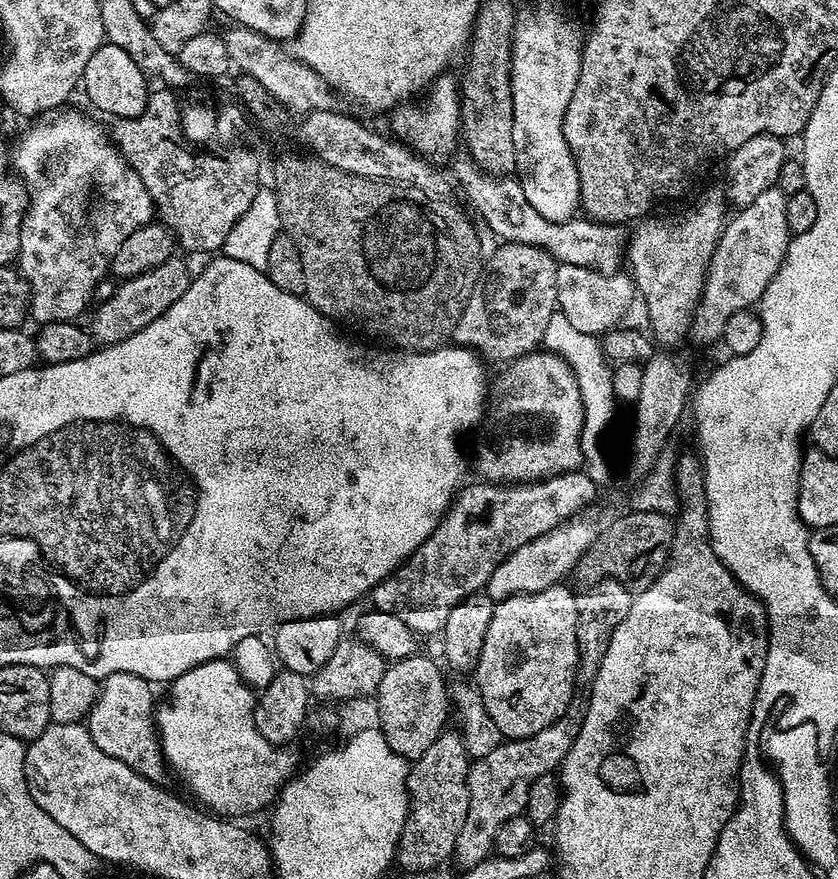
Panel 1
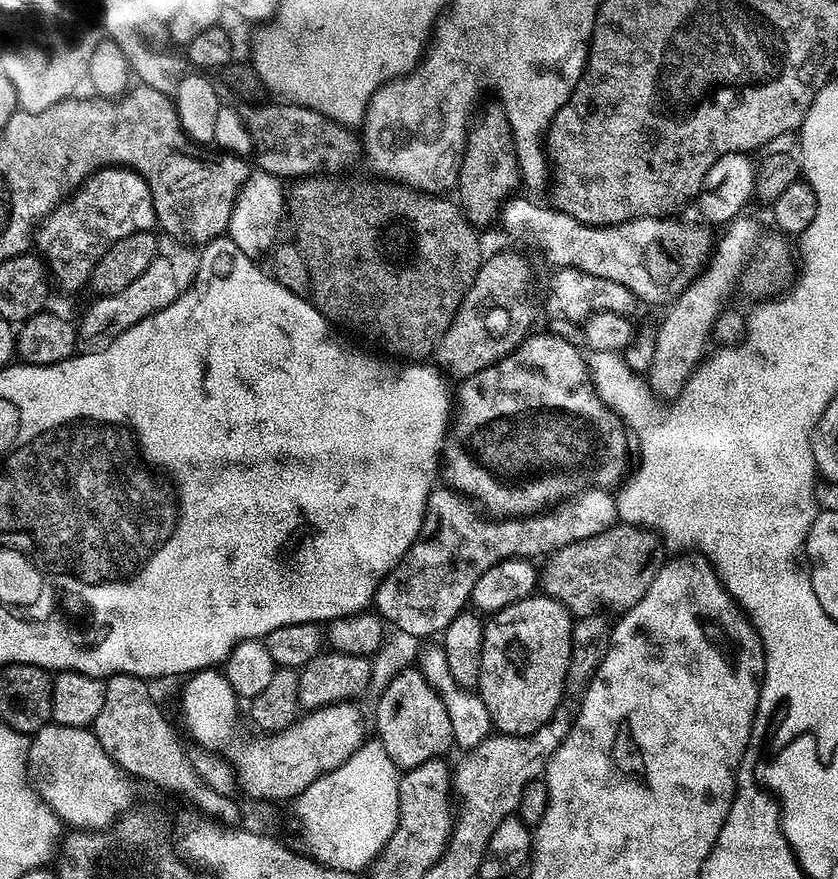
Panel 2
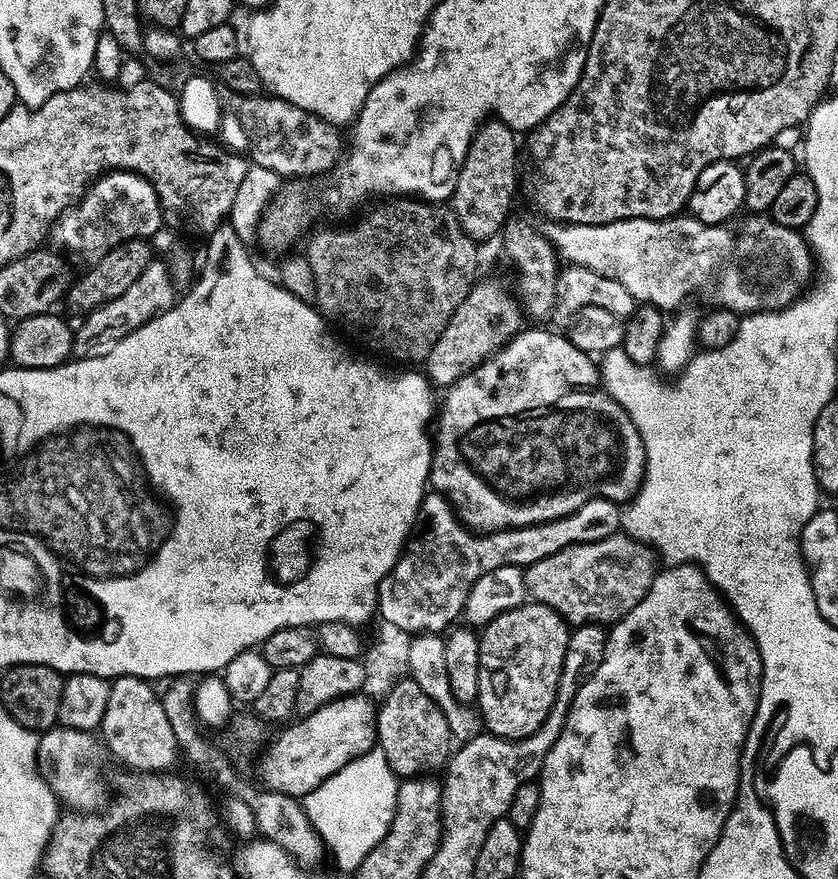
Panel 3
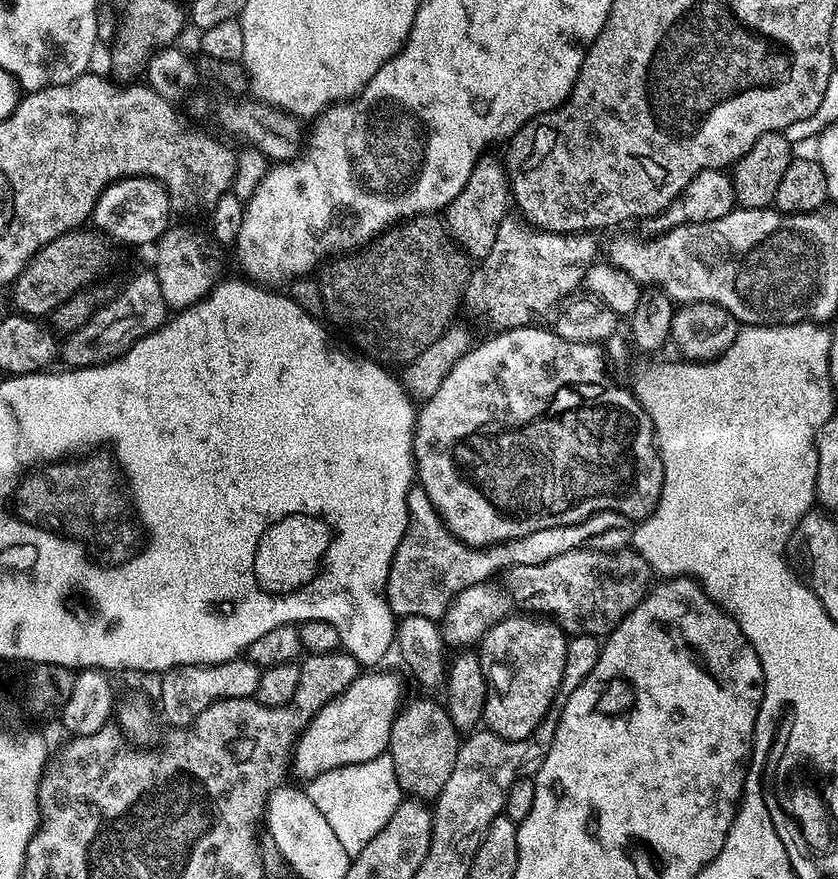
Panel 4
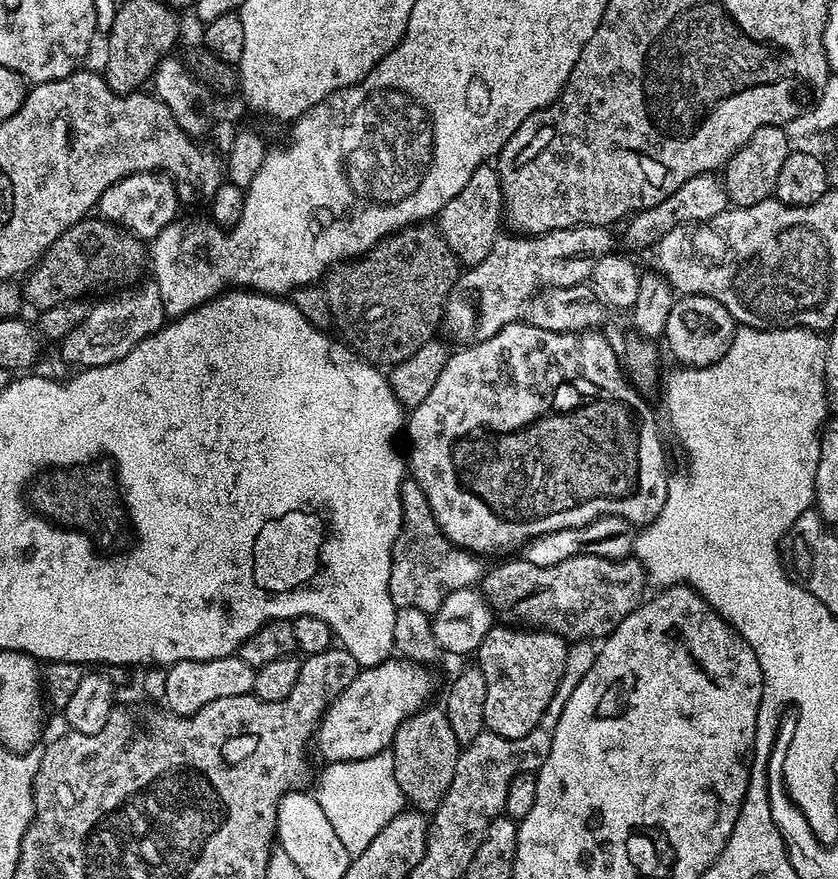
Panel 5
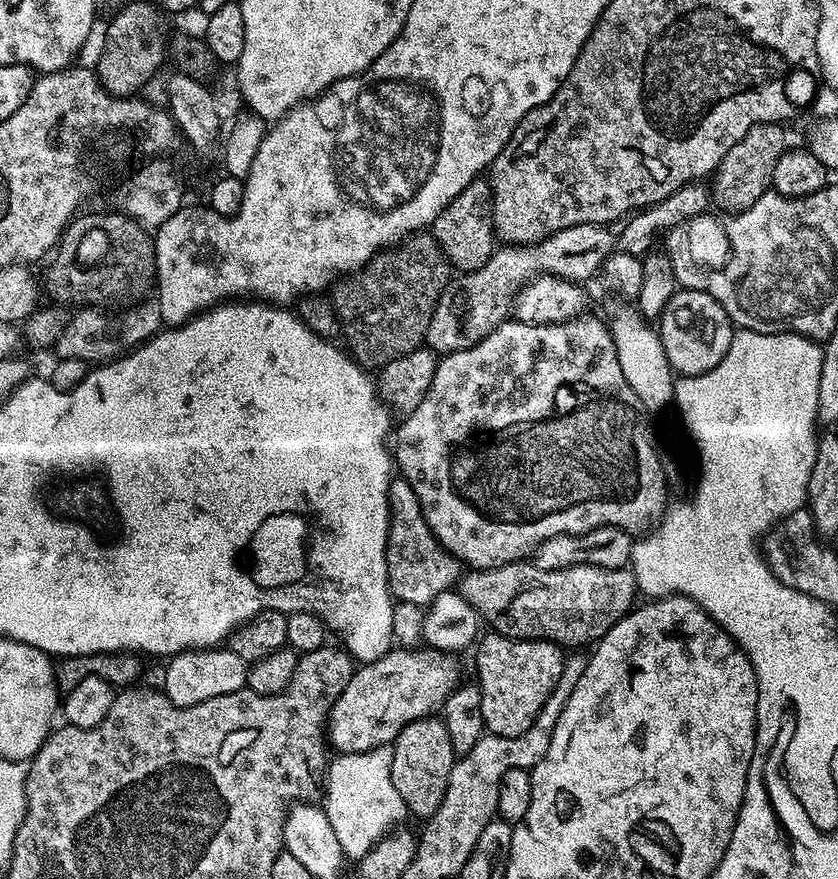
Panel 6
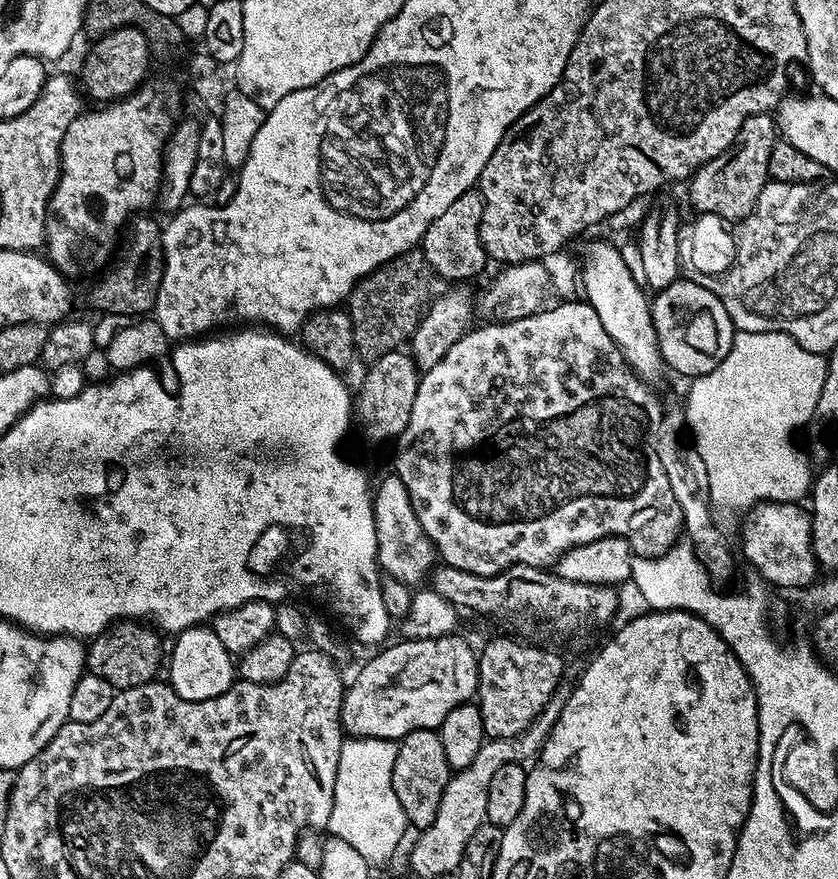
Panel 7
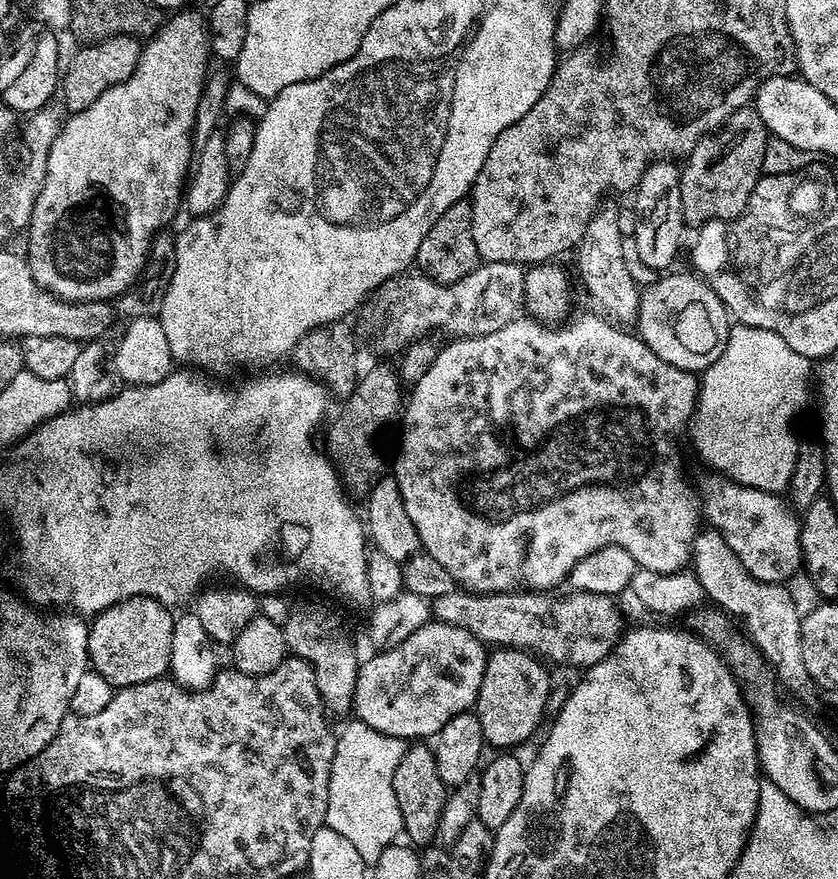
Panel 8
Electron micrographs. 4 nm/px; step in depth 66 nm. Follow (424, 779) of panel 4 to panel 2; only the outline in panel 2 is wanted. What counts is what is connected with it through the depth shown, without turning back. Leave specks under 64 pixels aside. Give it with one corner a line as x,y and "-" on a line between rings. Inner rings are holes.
409,666
399,672
386,686
376,701
376,732
375,739
380,741
380,746
386,750
390,762
396,764
397,769
407,770
422,766
422,762
430,762
445,755
444,751
453,747
452,730
446,707
443,706
441,698
436,693
434,686
423,676
420,670

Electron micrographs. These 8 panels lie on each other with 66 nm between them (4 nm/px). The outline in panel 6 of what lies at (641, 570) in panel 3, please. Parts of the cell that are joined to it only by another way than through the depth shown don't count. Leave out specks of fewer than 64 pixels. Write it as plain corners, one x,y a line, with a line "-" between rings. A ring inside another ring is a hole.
532,562
465,571
458,581
458,591
491,631
500,636
509,636
512,640
551,640
564,650
580,650
583,644
595,645
623,616
632,611
638,597
631,567
598,568
589,564
575,564
562,570
542,570

